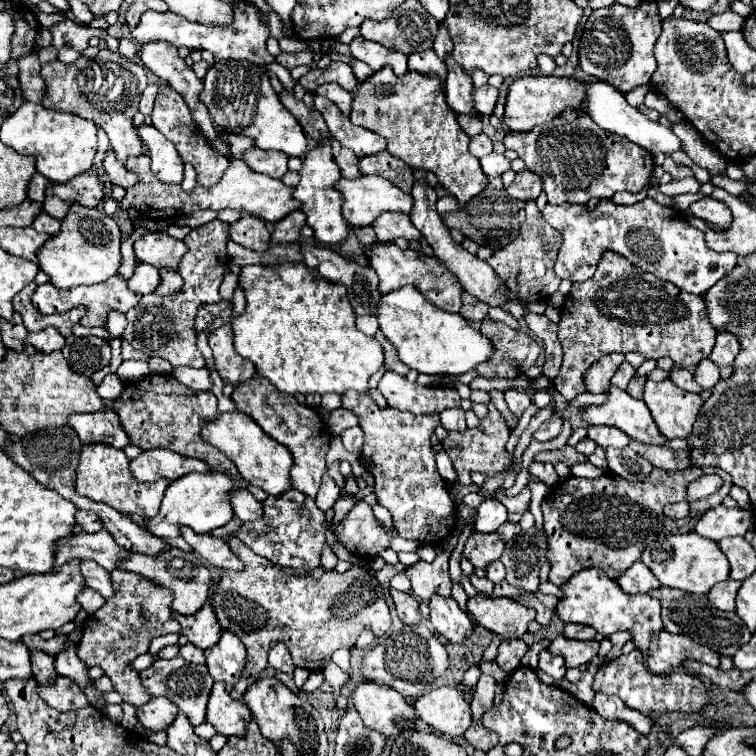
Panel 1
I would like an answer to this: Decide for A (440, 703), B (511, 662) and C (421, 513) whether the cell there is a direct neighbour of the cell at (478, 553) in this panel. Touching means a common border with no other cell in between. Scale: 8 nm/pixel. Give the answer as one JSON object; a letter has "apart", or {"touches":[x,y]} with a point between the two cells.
{"A":"apart","B":"apart","C":"apart"}

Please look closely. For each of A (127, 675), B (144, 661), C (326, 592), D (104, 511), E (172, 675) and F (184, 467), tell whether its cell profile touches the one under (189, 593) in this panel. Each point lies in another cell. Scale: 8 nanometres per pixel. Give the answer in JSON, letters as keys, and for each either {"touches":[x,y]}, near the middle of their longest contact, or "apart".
{"A":{"touches":[153,581]},"B":"apart","C":{"touches":[209,592]},"D":{"touches":[151,554]},"E":"apart","F":"apart"}

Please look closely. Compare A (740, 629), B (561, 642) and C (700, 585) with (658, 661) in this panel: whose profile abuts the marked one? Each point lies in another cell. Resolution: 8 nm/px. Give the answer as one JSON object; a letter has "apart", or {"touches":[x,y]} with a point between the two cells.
{"A":{"touches":[693,640]},"B":"apart","C":"apart"}

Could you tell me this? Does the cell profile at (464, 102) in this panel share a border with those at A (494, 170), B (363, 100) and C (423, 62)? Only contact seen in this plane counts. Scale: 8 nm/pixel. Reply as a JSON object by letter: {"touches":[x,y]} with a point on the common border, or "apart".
{"A":"apart","B":{"touches":[447,103]},"C":{"touches":[446,73]}}

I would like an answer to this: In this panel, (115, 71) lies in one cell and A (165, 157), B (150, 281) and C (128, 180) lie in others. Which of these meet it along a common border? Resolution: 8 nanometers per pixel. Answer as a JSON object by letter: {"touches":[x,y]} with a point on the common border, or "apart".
{"A":{"touches":[138,135]},"B":"apart","C":{"touches":[116,157]}}

